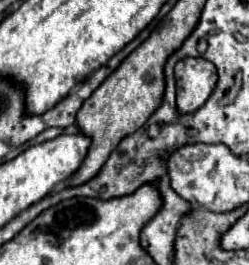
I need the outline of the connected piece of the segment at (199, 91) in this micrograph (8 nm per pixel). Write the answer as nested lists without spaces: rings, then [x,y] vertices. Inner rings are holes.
[[[188,57],[176,63],[176,103],[180,113],[196,111],[216,87],[216,67],[204,57]]]

